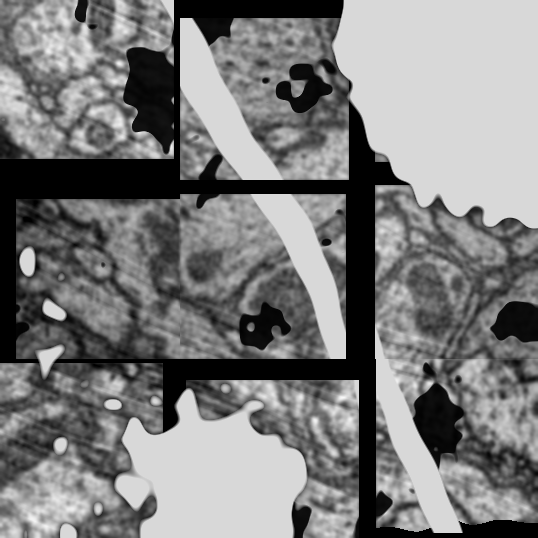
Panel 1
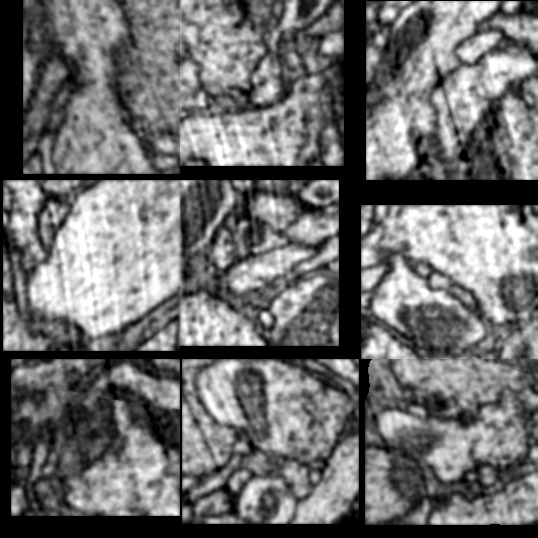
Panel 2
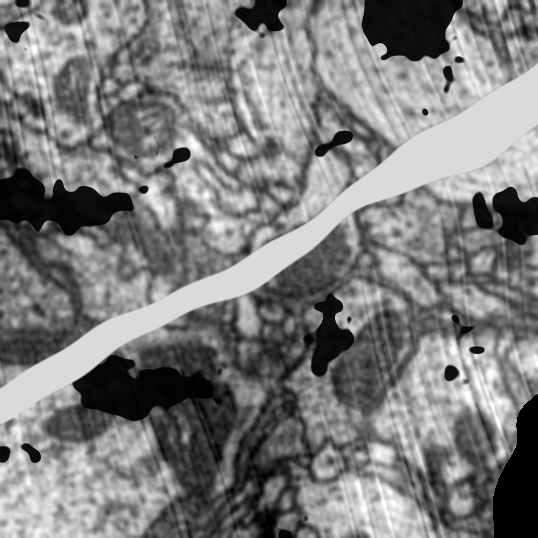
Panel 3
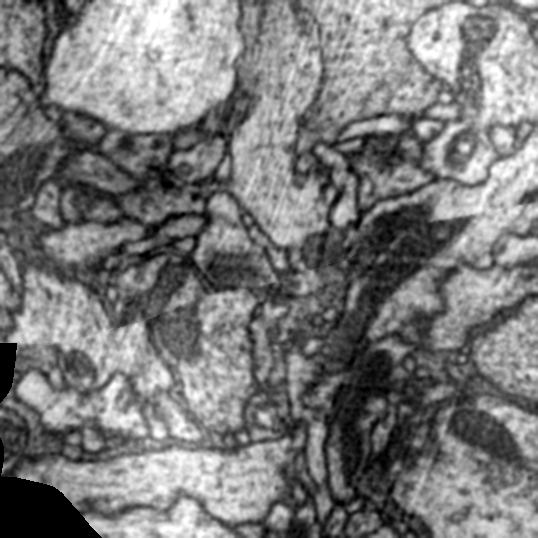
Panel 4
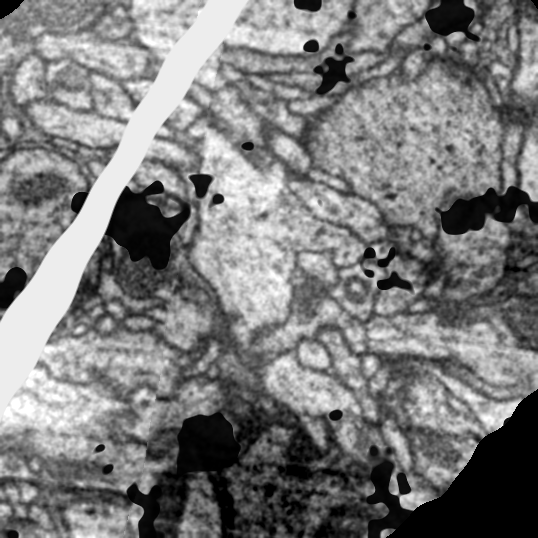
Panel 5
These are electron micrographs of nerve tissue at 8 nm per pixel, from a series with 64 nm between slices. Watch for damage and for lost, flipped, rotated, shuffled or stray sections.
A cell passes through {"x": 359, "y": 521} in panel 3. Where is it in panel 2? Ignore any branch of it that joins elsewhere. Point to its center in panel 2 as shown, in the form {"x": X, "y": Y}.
{"x": 254, "y": 151}

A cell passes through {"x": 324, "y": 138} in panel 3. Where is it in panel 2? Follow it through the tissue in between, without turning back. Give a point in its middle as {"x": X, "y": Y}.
{"x": 320, "y": 192}

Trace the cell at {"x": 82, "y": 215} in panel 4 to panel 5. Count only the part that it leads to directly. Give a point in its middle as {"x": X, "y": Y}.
{"x": 66, "y": 81}

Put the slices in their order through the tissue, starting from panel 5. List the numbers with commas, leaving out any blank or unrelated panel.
5, 1, 2, 4, 3

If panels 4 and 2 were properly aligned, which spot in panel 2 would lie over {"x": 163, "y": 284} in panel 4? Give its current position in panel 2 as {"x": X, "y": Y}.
{"x": 322, "y": 302}

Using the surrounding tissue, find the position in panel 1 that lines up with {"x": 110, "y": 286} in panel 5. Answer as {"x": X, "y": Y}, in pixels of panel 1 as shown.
{"x": 287, "y": 351}

